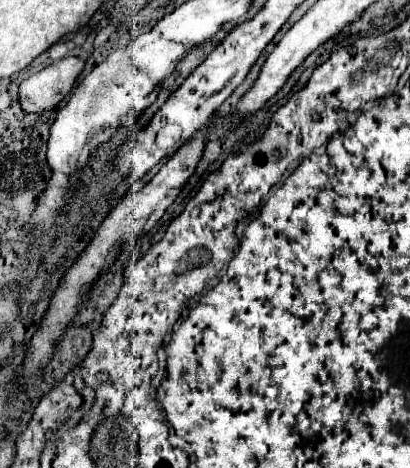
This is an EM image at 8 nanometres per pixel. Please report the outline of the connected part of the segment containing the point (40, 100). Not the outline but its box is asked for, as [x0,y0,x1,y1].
[18,57,84,113]

